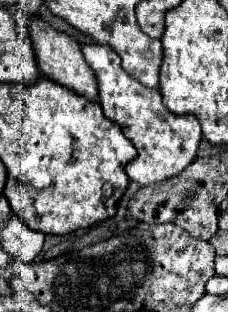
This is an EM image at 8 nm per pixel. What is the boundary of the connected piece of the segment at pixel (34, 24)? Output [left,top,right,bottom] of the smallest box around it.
[29,18,99,100]

